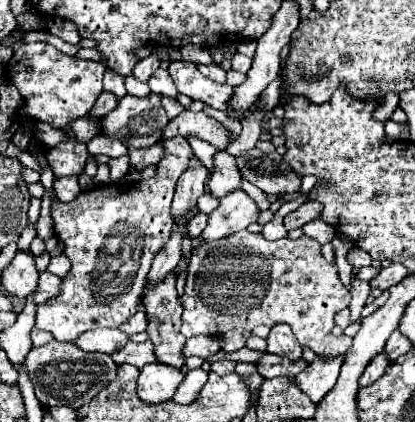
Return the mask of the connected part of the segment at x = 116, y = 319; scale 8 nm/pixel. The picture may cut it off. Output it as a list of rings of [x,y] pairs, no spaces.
[[[185,137],[165,139],[163,149],[165,149],[163,159],[157,163],[157,175],[153,179],[143,179],[133,185],[111,183],[111,187],[95,187],[91,191],[79,193],[77,199],[73,199],[71,203],[61,203],[53,197],[53,207],[51,207],[53,229],[57,239],[63,243],[63,253],[71,261],[71,273],[63,277],[59,297],[53,297],[51,301],[37,305],[35,325],[51,333],[57,341],[75,343],[77,337],[81,337],[85,331],[91,331],[97,327],[119,327],[137,311],[139,293],[143,293],[143,285],[151,269],[151,261],[155,253],[167,243],[173,227],[169,209],[171,209],[177,179],[187,169],[191,159],[191,147]]]

